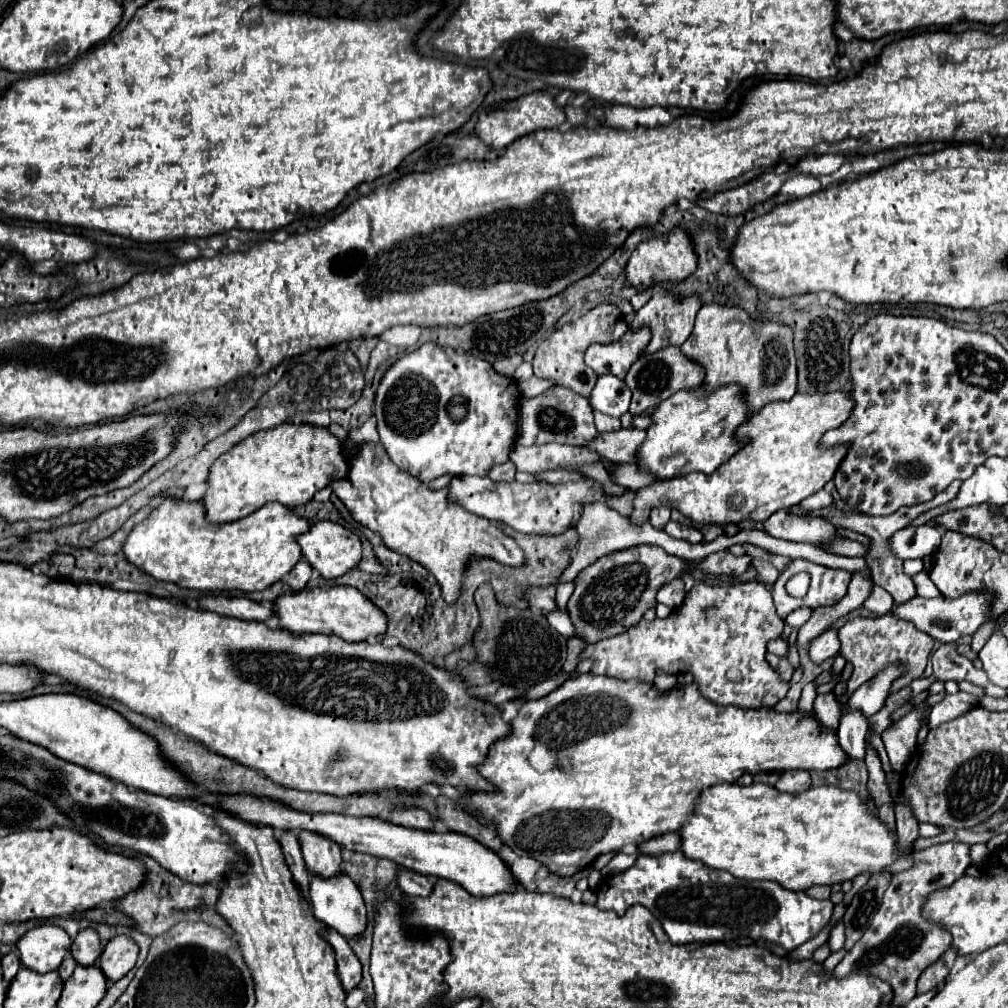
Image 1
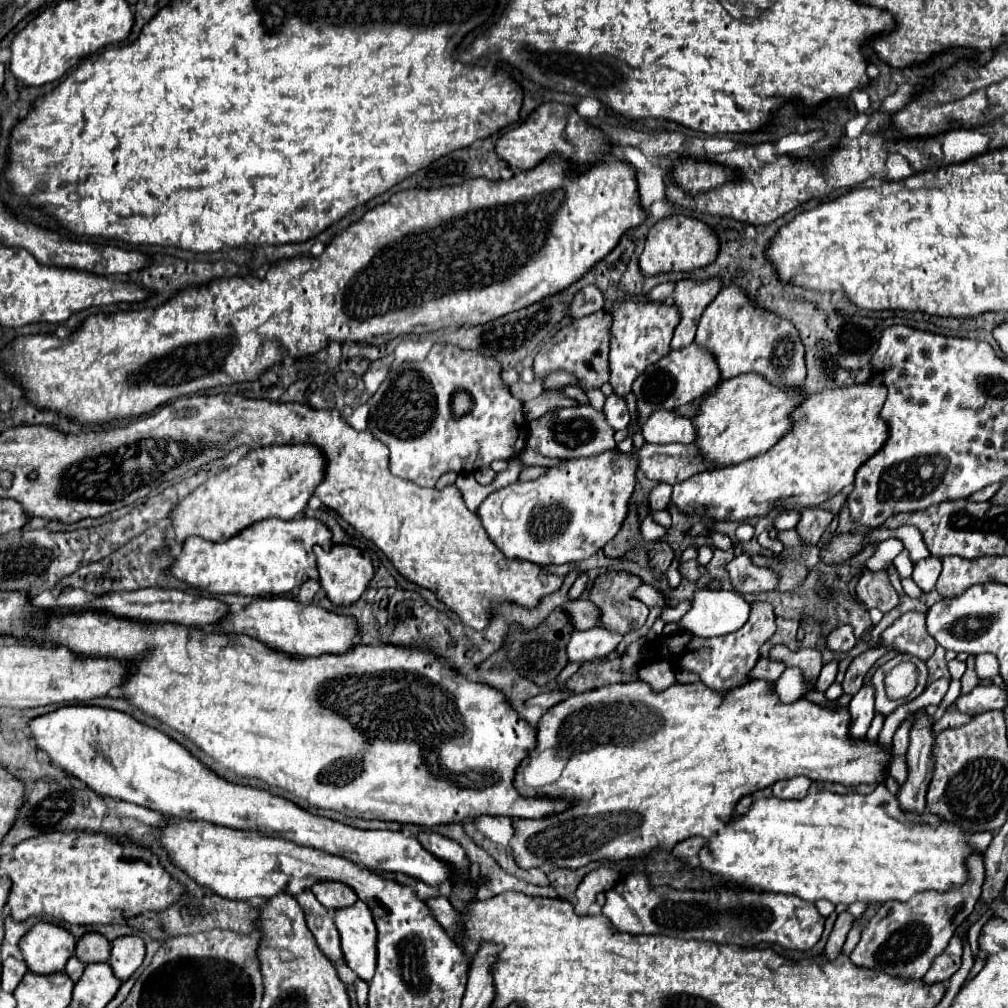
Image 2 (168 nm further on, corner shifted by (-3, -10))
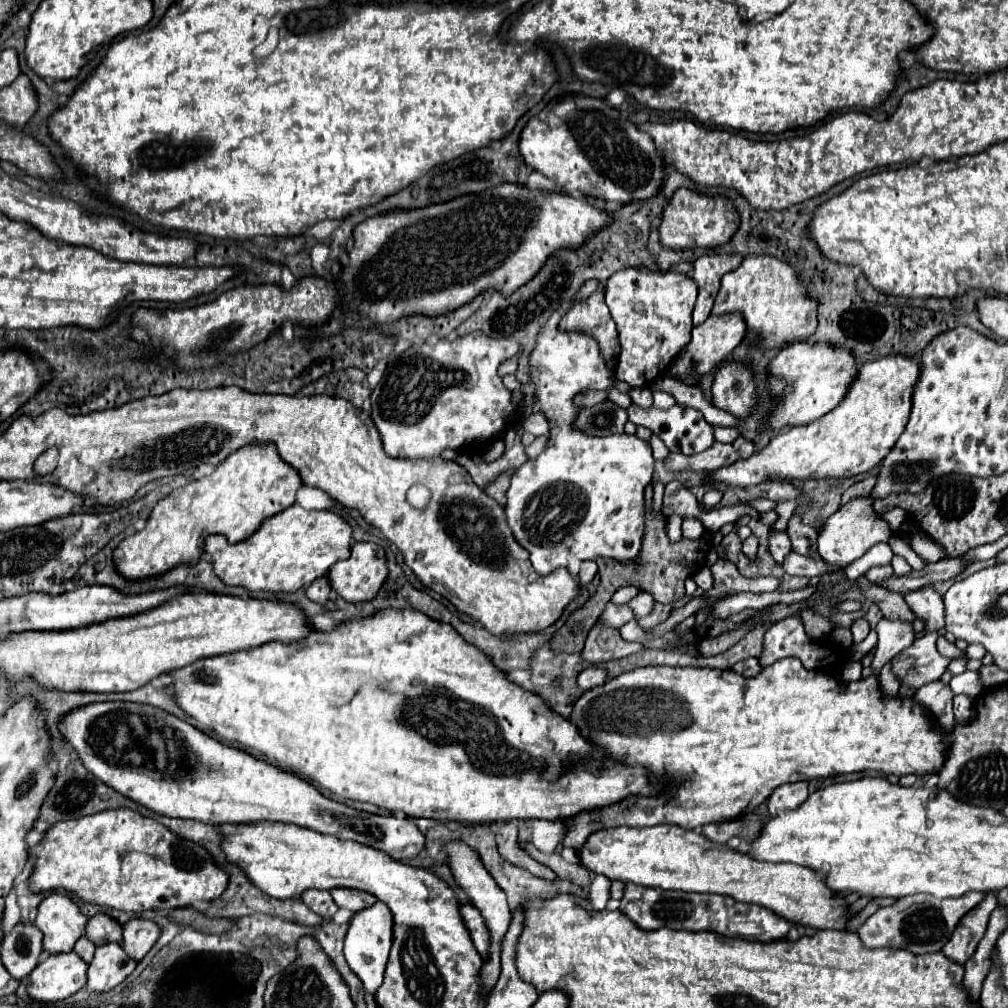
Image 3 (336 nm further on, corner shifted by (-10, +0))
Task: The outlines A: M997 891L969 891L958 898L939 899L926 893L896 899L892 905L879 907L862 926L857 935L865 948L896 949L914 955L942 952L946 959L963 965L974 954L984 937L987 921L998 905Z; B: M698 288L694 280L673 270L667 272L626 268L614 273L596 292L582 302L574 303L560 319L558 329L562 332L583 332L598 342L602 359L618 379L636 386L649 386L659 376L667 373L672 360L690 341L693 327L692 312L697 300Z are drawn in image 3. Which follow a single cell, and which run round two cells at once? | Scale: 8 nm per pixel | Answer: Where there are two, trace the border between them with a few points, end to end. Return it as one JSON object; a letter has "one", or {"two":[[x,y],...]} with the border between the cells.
{"A":{"two":[[984,893],[977,904],[956,924],[951,936],[942,946],[941,951]]},"B":{"two":[[603,285],[604,301],[614,322],[620,346],[615,372]]}}

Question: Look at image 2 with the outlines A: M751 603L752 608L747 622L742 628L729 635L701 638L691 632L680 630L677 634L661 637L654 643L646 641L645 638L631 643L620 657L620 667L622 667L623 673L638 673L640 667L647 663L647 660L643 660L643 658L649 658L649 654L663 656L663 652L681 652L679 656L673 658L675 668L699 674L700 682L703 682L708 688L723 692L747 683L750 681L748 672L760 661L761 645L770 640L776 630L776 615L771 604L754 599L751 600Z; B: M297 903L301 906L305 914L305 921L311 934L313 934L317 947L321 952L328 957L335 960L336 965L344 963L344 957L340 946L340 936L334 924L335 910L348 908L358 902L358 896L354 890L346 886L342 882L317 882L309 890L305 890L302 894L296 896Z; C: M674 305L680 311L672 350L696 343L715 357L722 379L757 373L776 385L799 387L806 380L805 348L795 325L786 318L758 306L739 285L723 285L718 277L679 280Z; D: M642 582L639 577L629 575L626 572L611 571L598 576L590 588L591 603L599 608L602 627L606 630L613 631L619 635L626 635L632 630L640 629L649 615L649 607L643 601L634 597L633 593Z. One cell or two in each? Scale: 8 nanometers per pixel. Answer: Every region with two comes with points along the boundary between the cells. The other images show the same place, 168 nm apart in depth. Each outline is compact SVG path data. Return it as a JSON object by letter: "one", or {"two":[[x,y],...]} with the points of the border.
{"A":"one","B":{"two":[[310,888],[314,897],[333,913]]},"C":{"two":[[723,285],[702,311],[696,327],[694,342]]},"D":"one"}

